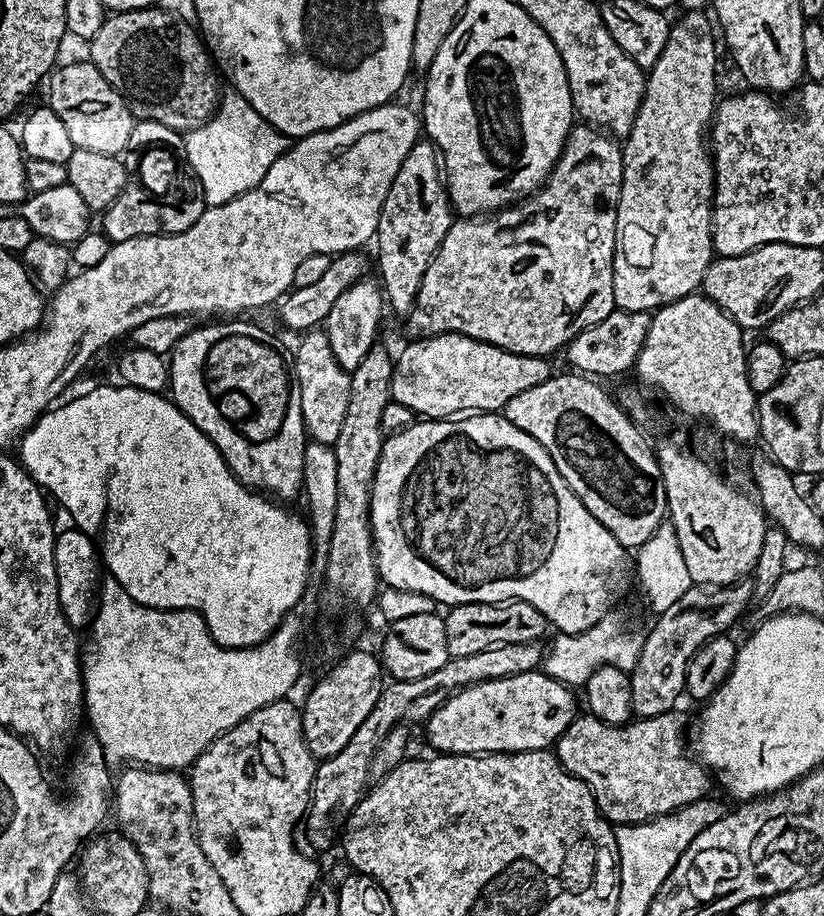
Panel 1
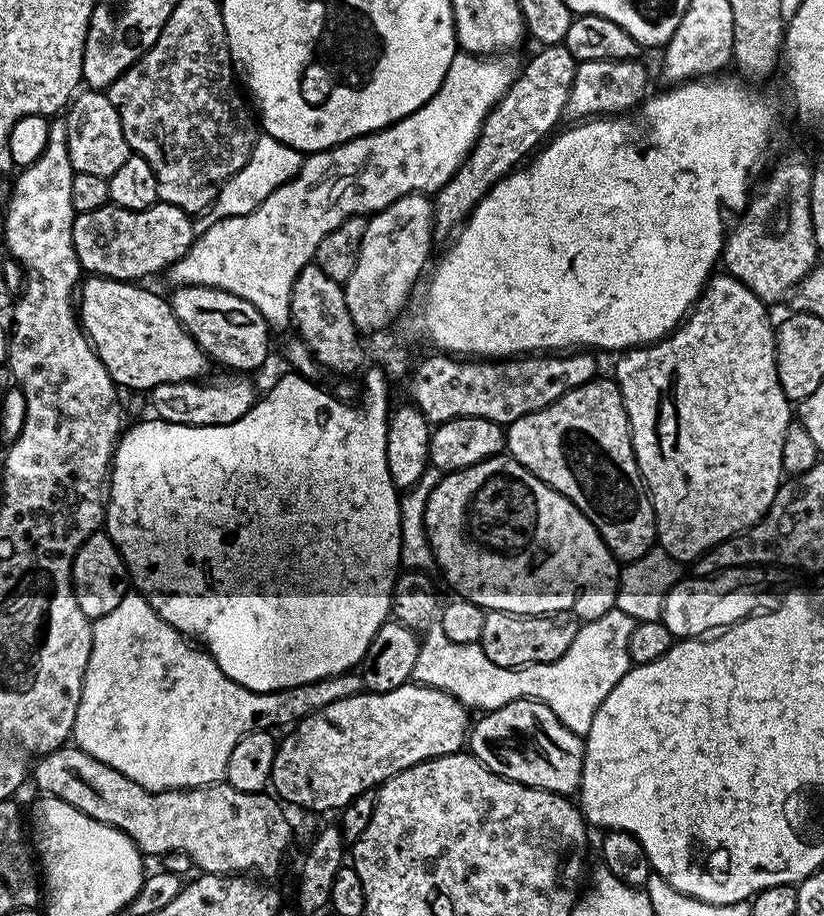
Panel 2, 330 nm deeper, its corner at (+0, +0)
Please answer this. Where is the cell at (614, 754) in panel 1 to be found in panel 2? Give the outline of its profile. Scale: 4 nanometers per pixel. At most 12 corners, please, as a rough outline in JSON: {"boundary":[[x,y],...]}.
{"boundary":[[540,700],[483,713],[466,748],[494,774],[571,797],[584,740]]}

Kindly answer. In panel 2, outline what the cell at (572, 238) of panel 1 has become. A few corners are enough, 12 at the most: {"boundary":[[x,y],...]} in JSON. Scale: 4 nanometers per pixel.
{"boundary":[[581,60],[569,121],[627,114],[649,95],[634,60]]}

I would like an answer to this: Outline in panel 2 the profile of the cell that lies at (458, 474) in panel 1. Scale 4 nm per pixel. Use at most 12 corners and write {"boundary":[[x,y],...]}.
{"boundary":[[501,454],[441,475],[424,531],[490,612],[616,602],[578,506]]}

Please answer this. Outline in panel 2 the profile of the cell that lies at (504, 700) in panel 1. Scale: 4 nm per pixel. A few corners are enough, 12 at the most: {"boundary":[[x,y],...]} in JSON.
{"boundary":[[415,682],[308,713],[279,741],[288,806],[342,809],[465,747],[469,709]]}

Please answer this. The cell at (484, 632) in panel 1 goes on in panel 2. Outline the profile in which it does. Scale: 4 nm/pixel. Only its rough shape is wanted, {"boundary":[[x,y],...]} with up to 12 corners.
{"boundary":[[486,611],[494,666],[554,662],[576,628],[552,614]]}

